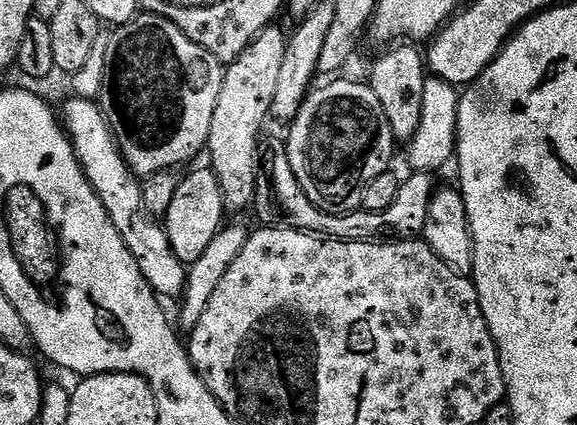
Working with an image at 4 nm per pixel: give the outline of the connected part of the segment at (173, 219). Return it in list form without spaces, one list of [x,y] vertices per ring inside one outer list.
[[[212,168],[193,170],[186,178],[182,177],[175,188],[175,200],[171,200],[171,208],[167,208],[163,225],[171,240],[171,248],[175,248],[175,256],[186,264],[191,264],[207,252],[207,244],[215,240],[215,236],[223,229],[227,217],[225,197],[219,188],[219,180]]]

